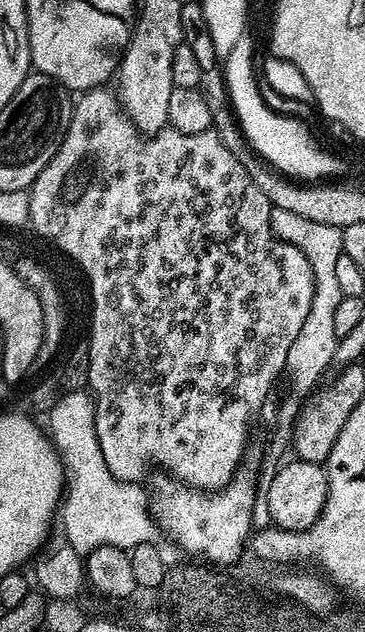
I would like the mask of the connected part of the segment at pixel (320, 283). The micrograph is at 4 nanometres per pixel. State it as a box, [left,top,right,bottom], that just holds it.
[270,208,342,457]

